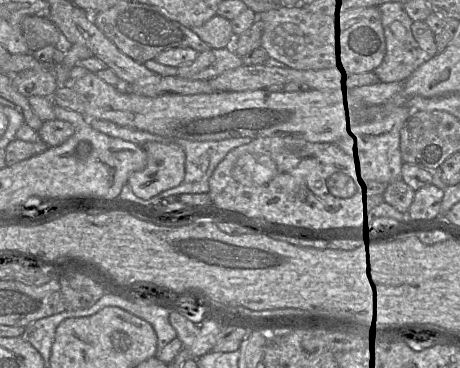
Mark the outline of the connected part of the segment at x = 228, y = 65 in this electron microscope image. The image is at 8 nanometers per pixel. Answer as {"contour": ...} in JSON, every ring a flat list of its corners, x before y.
{"contour":[[209,49,199,53,191,64,178,69,149,60,144,66,161,77,179,77,188,80,209,81,222,73,243,66,241,57,226,49]]}

